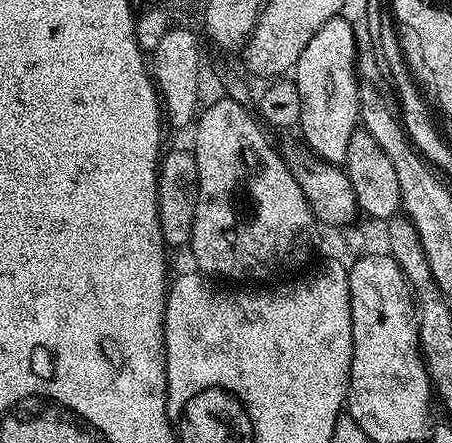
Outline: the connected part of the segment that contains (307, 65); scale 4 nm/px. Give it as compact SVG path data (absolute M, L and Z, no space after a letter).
M343 16L331 18L317 32L313 32L313 40L305 44L305 52L297 60L293 71L293 80L297 84L297 92L301 92L301 120L298 129L303 130L302 141L318 158L336 164L346 163L349 136L360 125L359 121L359 87L360 79L355 79L355 30L343 19Z

